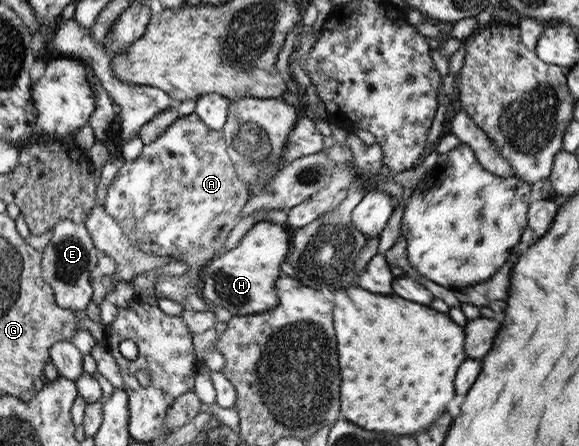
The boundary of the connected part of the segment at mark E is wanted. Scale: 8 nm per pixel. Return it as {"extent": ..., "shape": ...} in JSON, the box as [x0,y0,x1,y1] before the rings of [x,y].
{"extent":[41,219,101,312],"shape":[[[62,219],[54,225],[52,238],[44,247],[41,275],[52,288],[55,302],[60,307],[76,312],[84,310],[87,303],[90,303],[93,296],[90,273],[96,267],[100,256],[101,253],[95,247],[84,223],[78,224],[72,220]]]}

